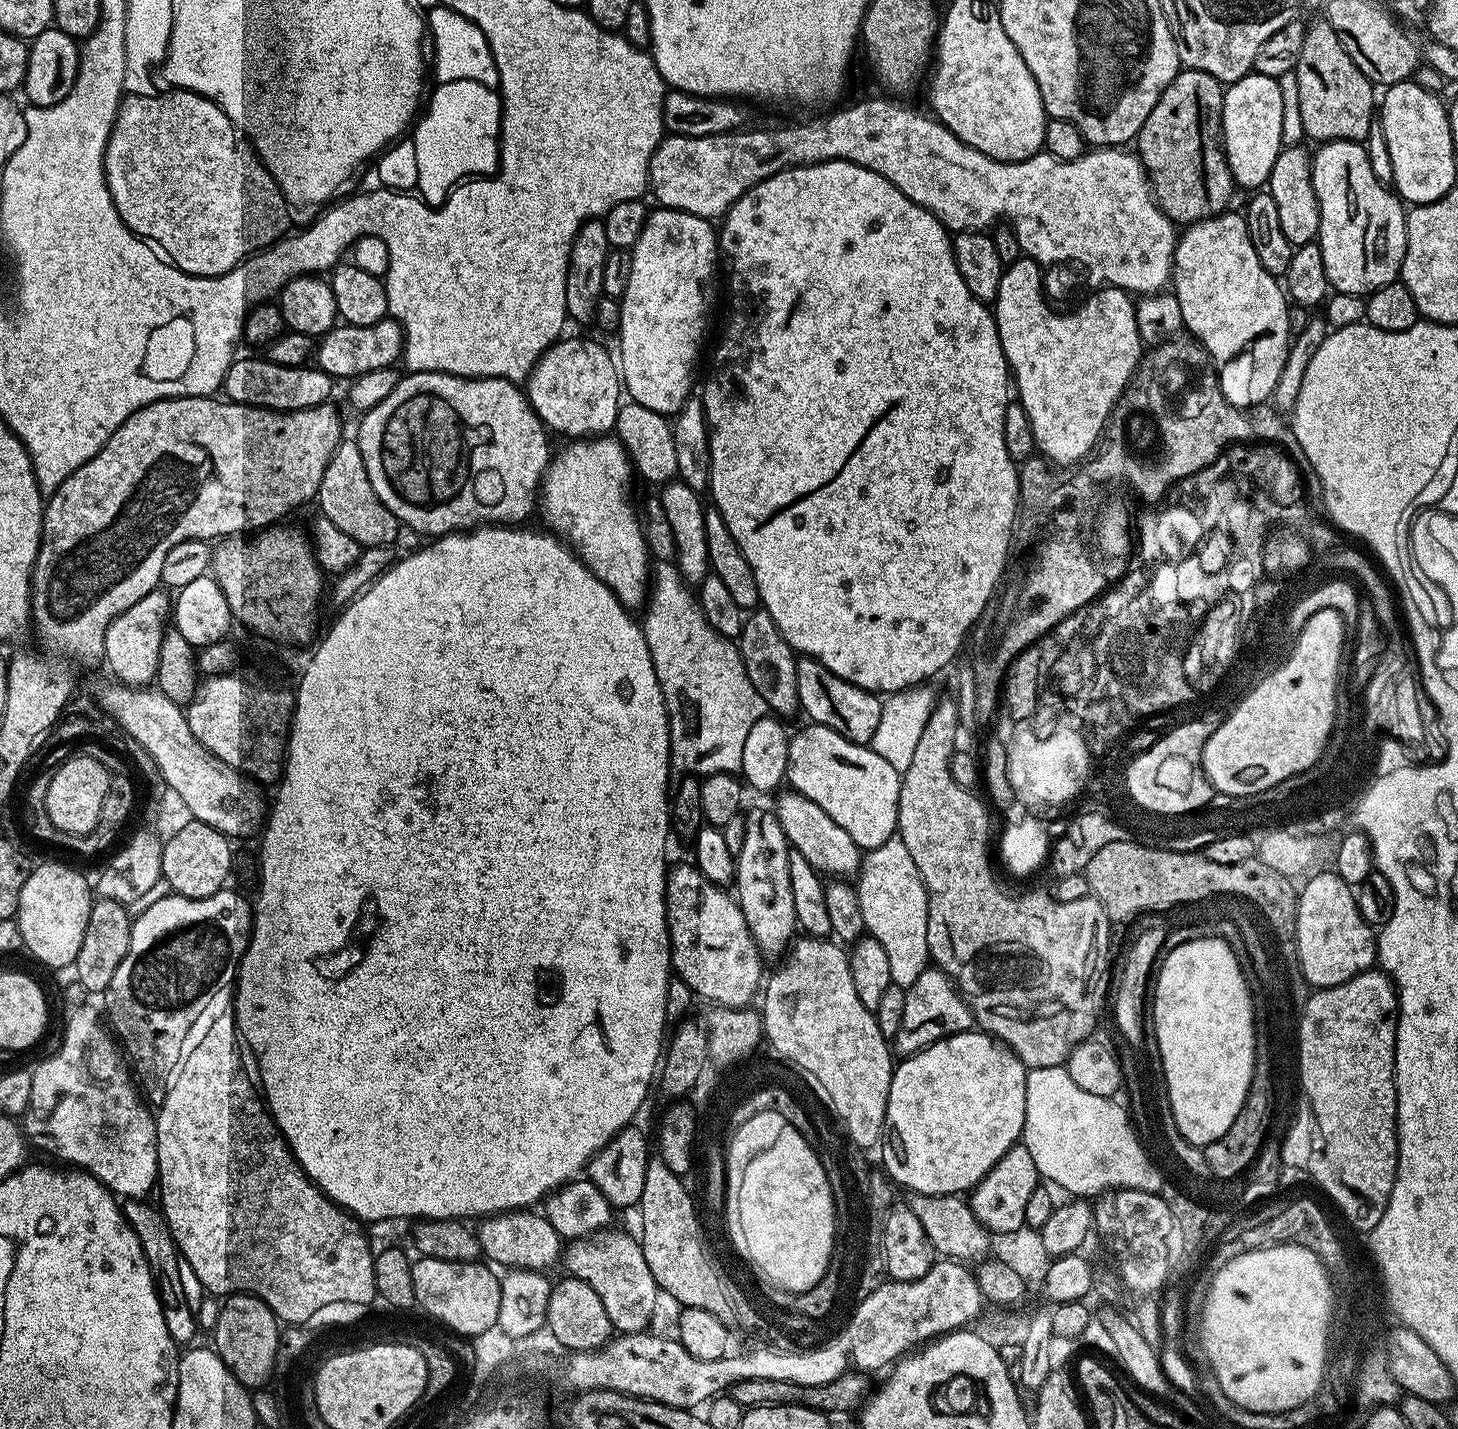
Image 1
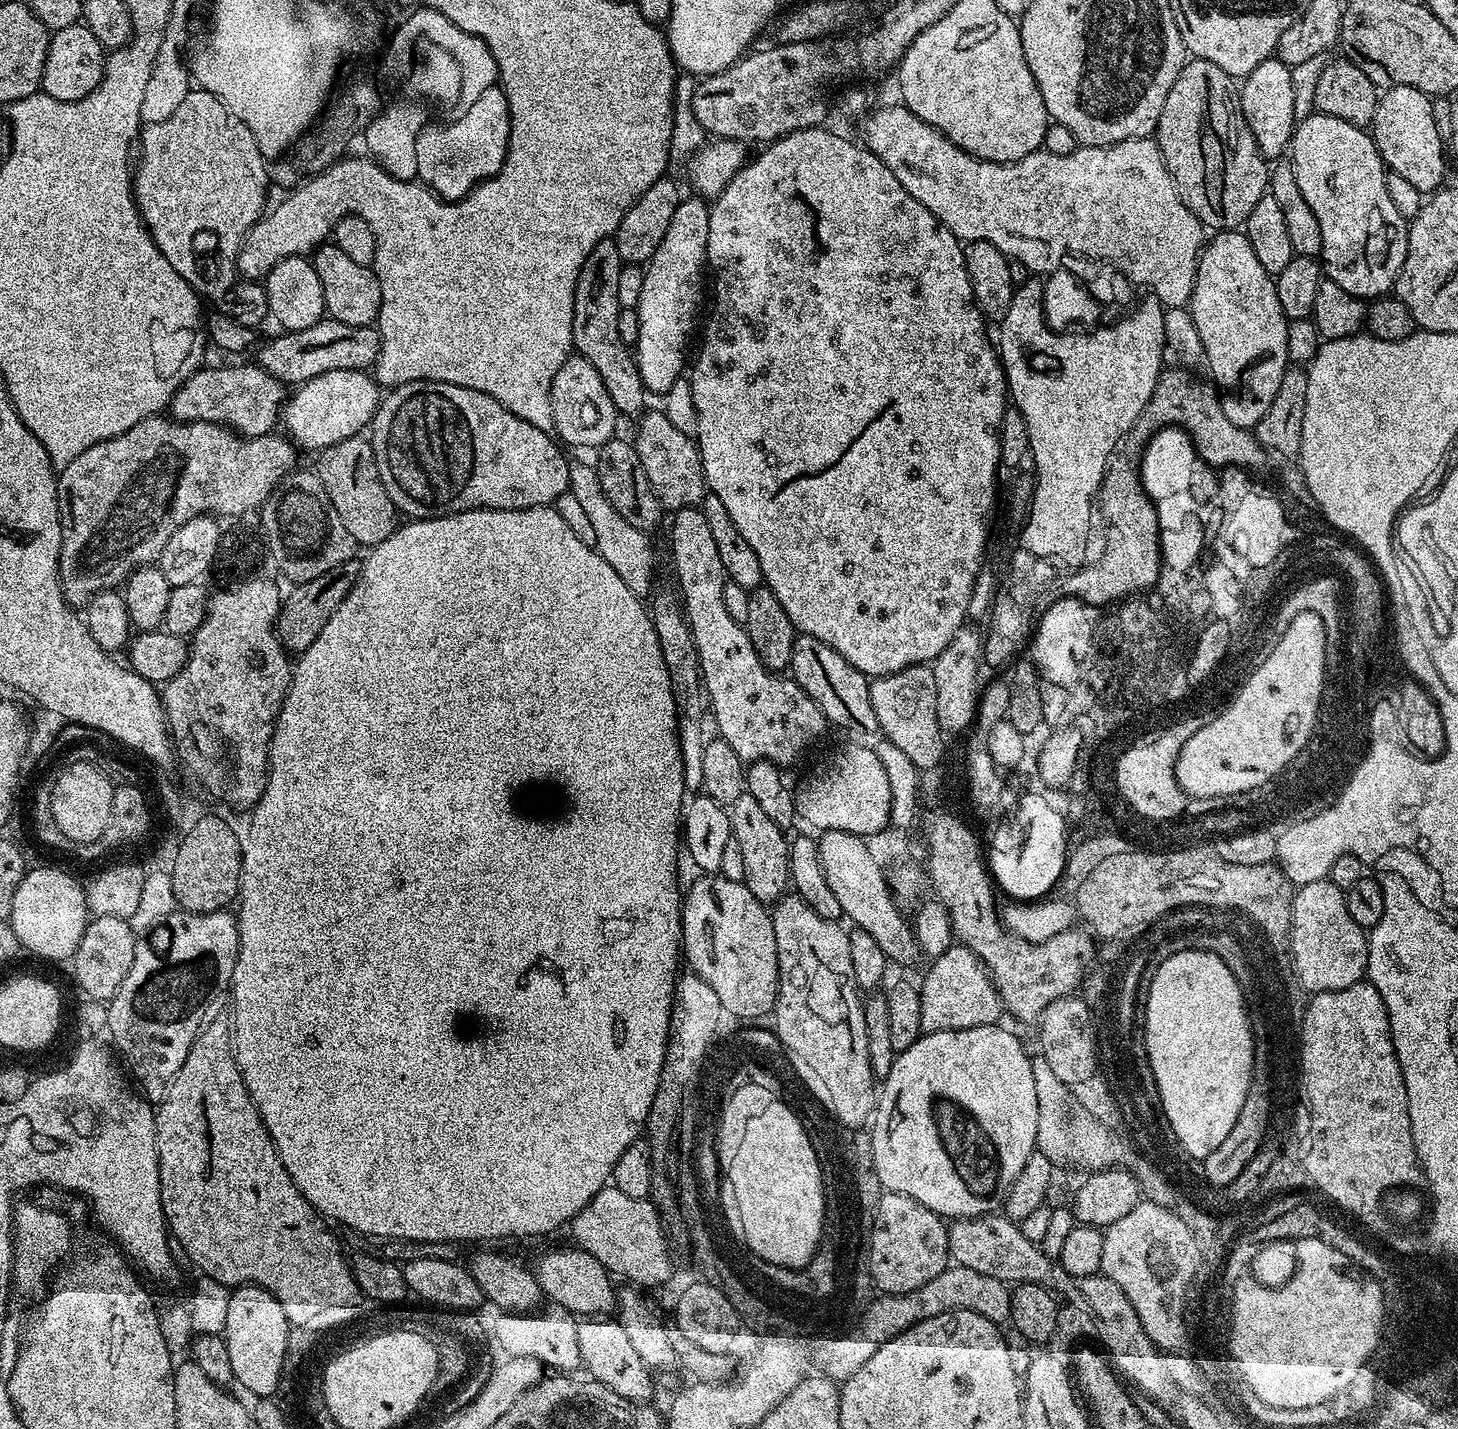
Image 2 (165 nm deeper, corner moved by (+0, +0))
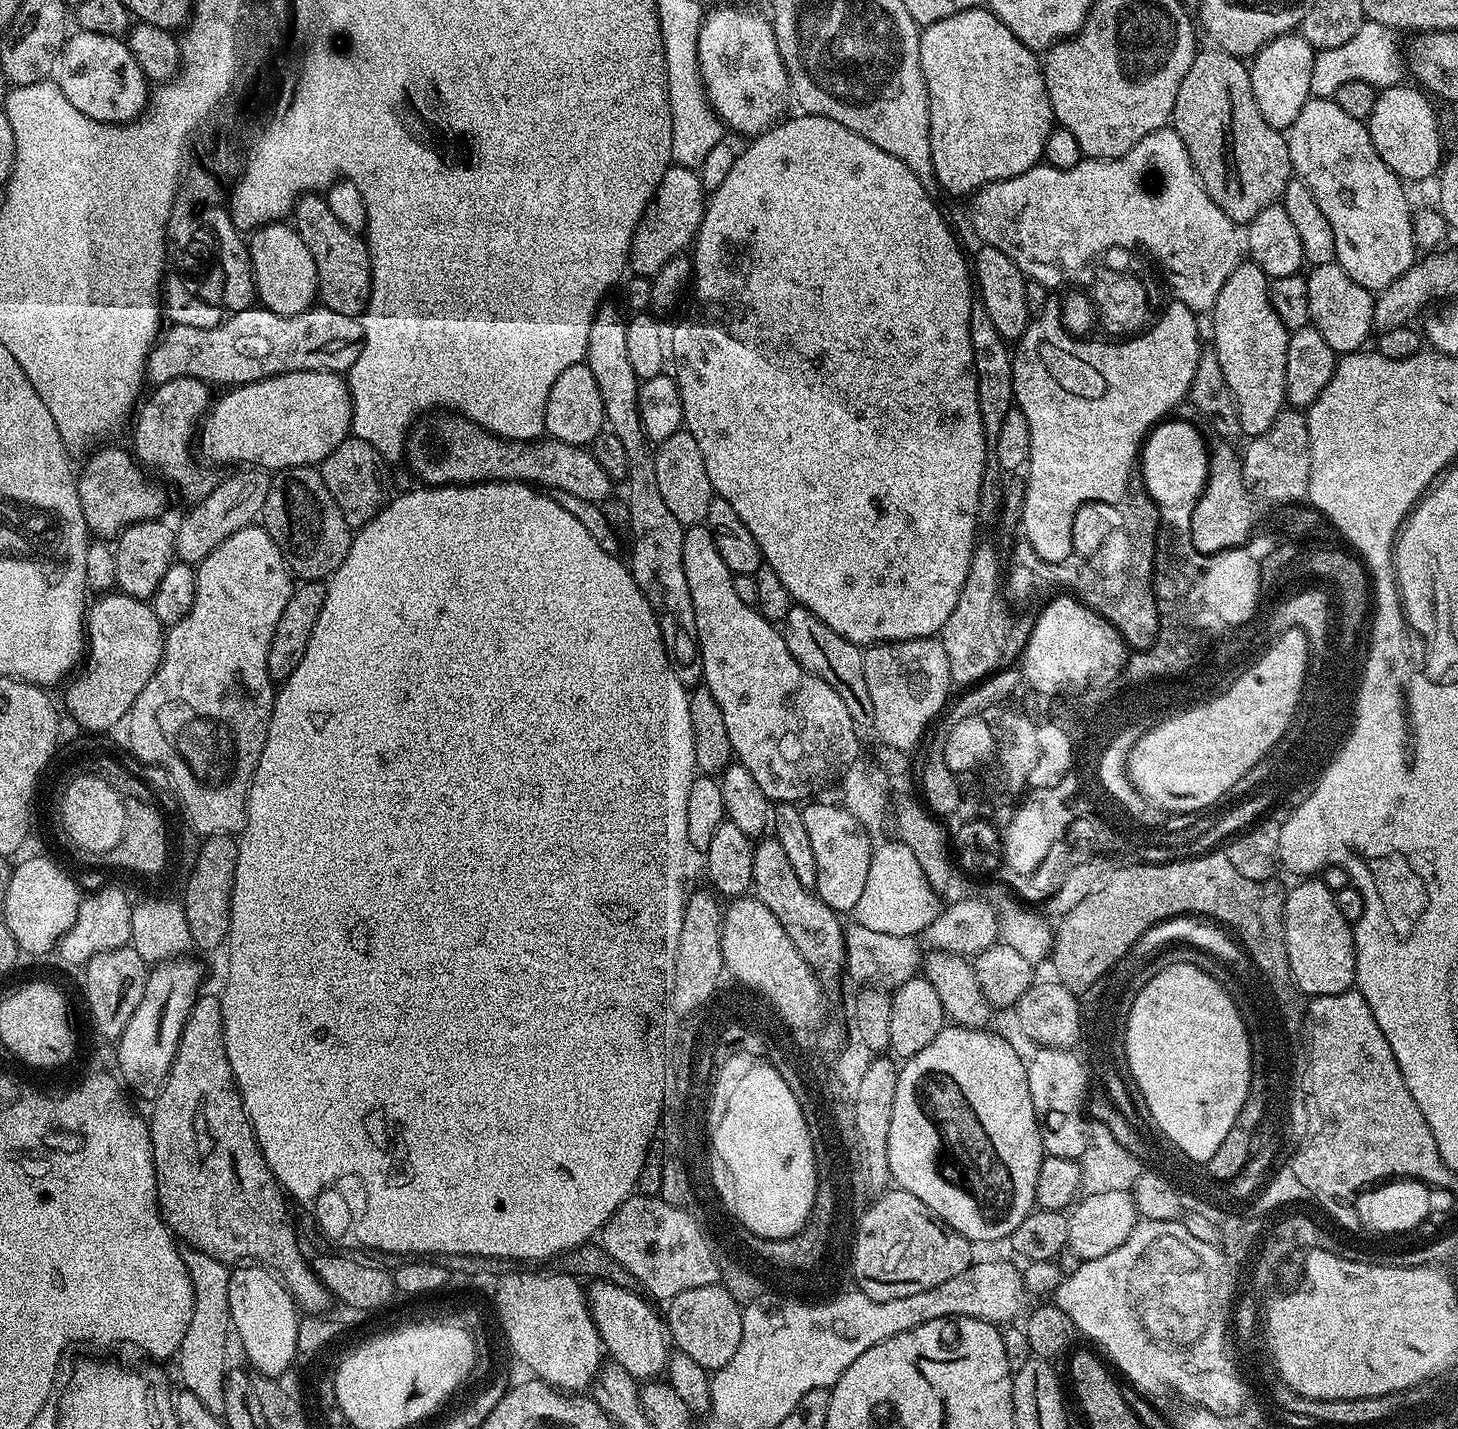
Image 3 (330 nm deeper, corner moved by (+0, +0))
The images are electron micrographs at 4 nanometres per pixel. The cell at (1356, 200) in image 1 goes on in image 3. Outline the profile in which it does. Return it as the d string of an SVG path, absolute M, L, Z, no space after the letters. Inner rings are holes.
M1309 98L1306 106L1302 106L1302 114L1298 114L1298 118L1294 118L1291 128L1287 129L1286 139L1295 179L1301 180L1310 190L1310 194L1314 194L1314 202L1318 202L1319 208L1322 209L1322 214L1326 214L1326 222L1330 222L1330 230L1334 230L1335 263L1340 264L1342 270L1346 270L1346 274L1350 274L1350 278L1354 278L1354 282L1358 282L1358 286L1367 288L1373 294L1379 294L1402 274L1406 274L1406 270L1410 270L1410 266L1416 263L1418 259L1418 249L1412 233L1414 208L1408 205L1408 196L1404 193L1404 188L1406 188L1405 181L1401 180L1399 176L1395 176L1390 170L1390 166L1386 166L1386 162L1382 162L1378 150L1374 150L1367 123L1358 118L1350 117L1350 115L1346 114L1346 111L1342 110L1340 105L1336 104L1335 99Z

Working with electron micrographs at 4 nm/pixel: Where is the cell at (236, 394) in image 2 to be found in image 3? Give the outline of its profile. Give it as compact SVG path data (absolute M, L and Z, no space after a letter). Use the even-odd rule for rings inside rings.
M174 378L165 384L155 385L151 391L147 393L148 401L146 396L134 416L136 429L132 432L131 444L134 455L149 473L157 472L152 474L161 481L169 480L176 487L177 494L185 500L185 505L197 504L206 499L218 483L218 476L214 473L200 472L194 455L194 441L210 407L209 385L198 378Z

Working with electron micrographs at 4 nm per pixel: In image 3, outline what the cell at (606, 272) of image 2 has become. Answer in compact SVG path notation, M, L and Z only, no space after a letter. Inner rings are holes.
M609 302L601 303L600 309L596 312L596 317L592 323L590 330L590 342L588 343L588 354L586 362L590 366L590 374L594 374L594 382L598 382L598 394L602 394L602 406L604 407L604 419L607 427L622 442L622 446L626 446L626 466L628 474L626 483L628 483L628 502L626 501L627 521L626 528L632 535L632 560L630 559L630 571L634 582L638 586L638 590L642 590L642 594L646 598L646 602L650 602L650 610L654 610L654 618L658 622L658 630L662 634L662 642L666 646L666 654L670 658L670 666L674 670L674 674L678 674L678 682L682 682L685 688L691 690L701 683L702 673L700 670L700 643L698 642L698 622L694 622L694 602L690 602L690 586L686 586L686 570L682 566L682 542L684 541L684 525L678 522L673 511L666 506L665 499L662 498L661 491L658 490L657 475L655 473L655 451L653 445L648 439L648 435L644 432L644 427L640 421L638 414L638 390L640 389L640 379L634 374L634 366L630 366L630 358L626 351L626 330L628 329L625 317L620 317L620 312L614 305Z

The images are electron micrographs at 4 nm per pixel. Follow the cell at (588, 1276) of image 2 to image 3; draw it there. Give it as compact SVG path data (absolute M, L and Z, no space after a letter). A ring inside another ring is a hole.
M592 1280L587 1285L588 1312L596 1323L605 1353L637 1382L652 1382L665 1371L670 1357L670 1337L665 1321L639 1291L622 1289L608 1281Z

